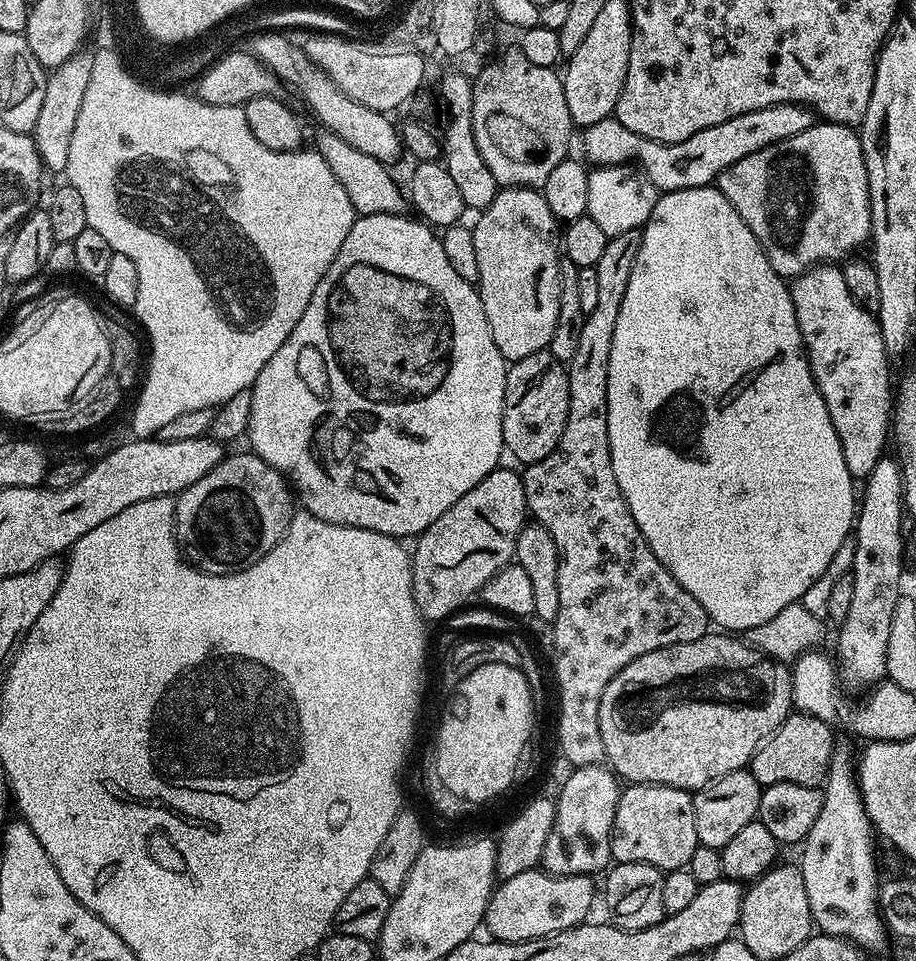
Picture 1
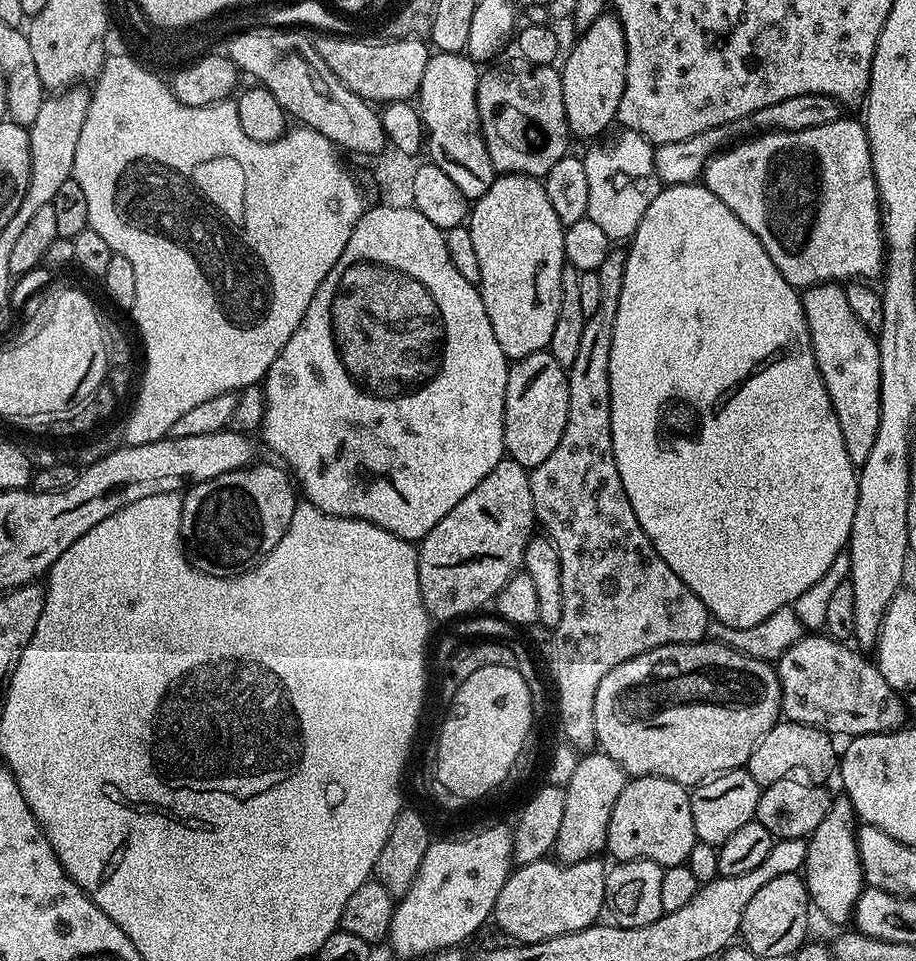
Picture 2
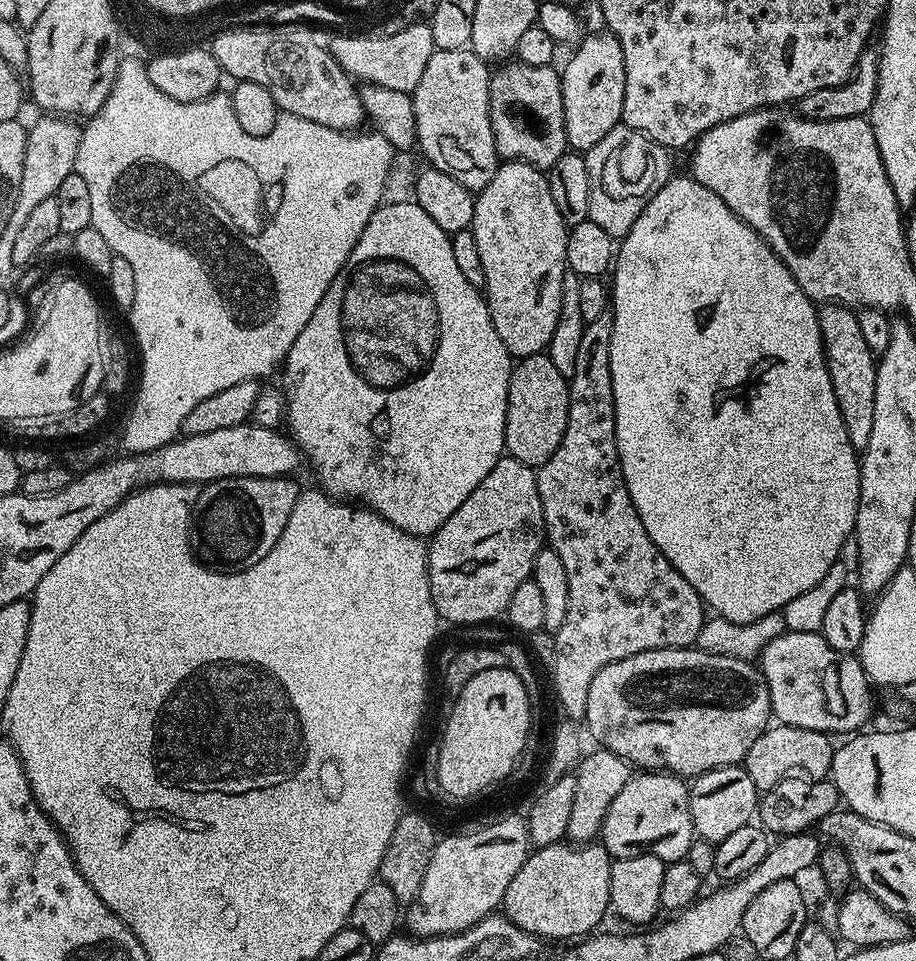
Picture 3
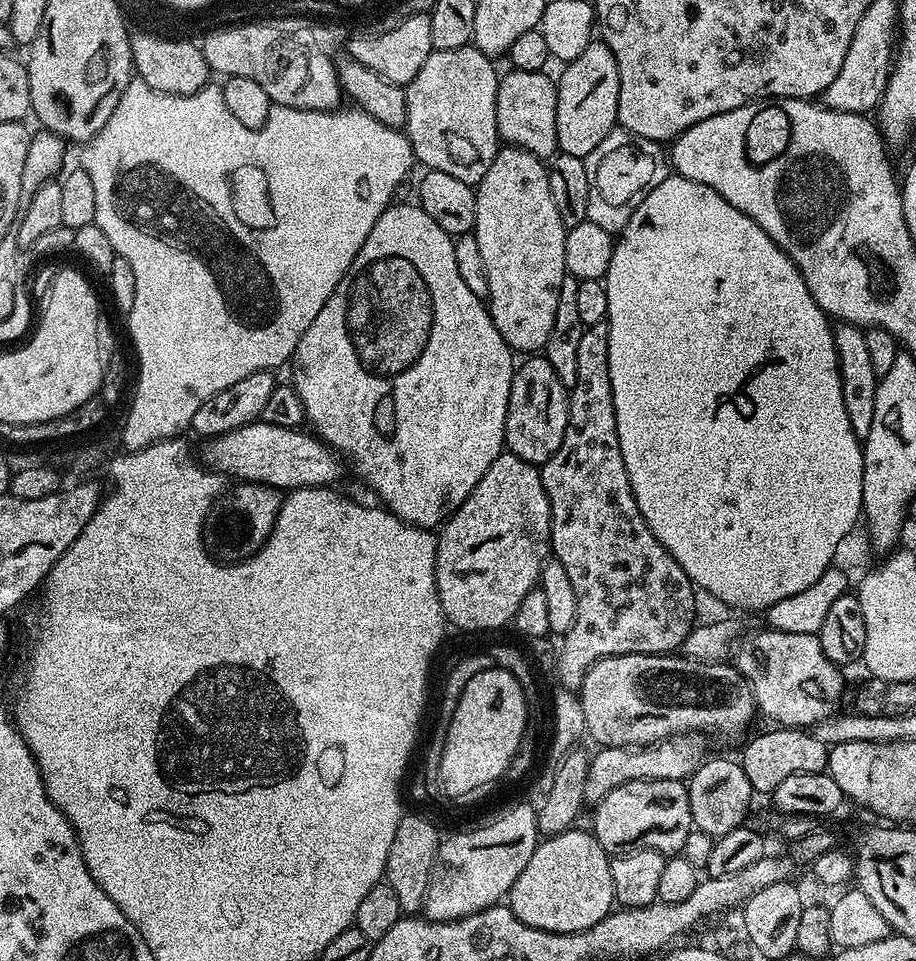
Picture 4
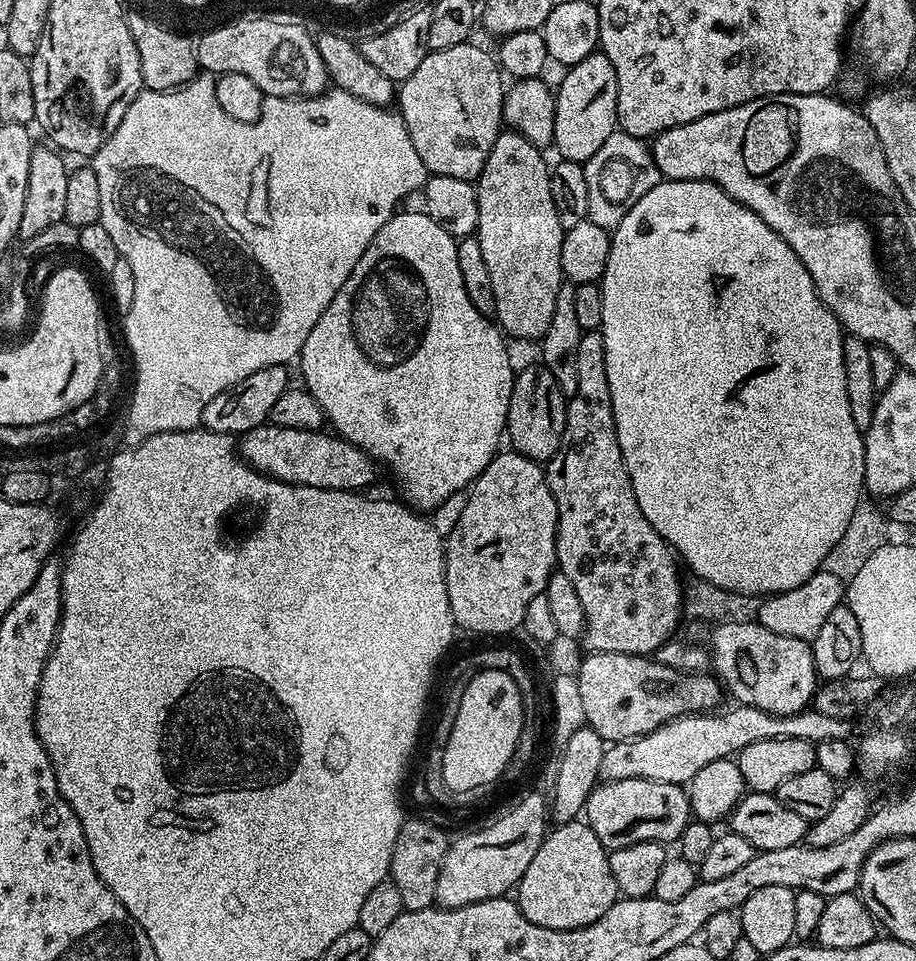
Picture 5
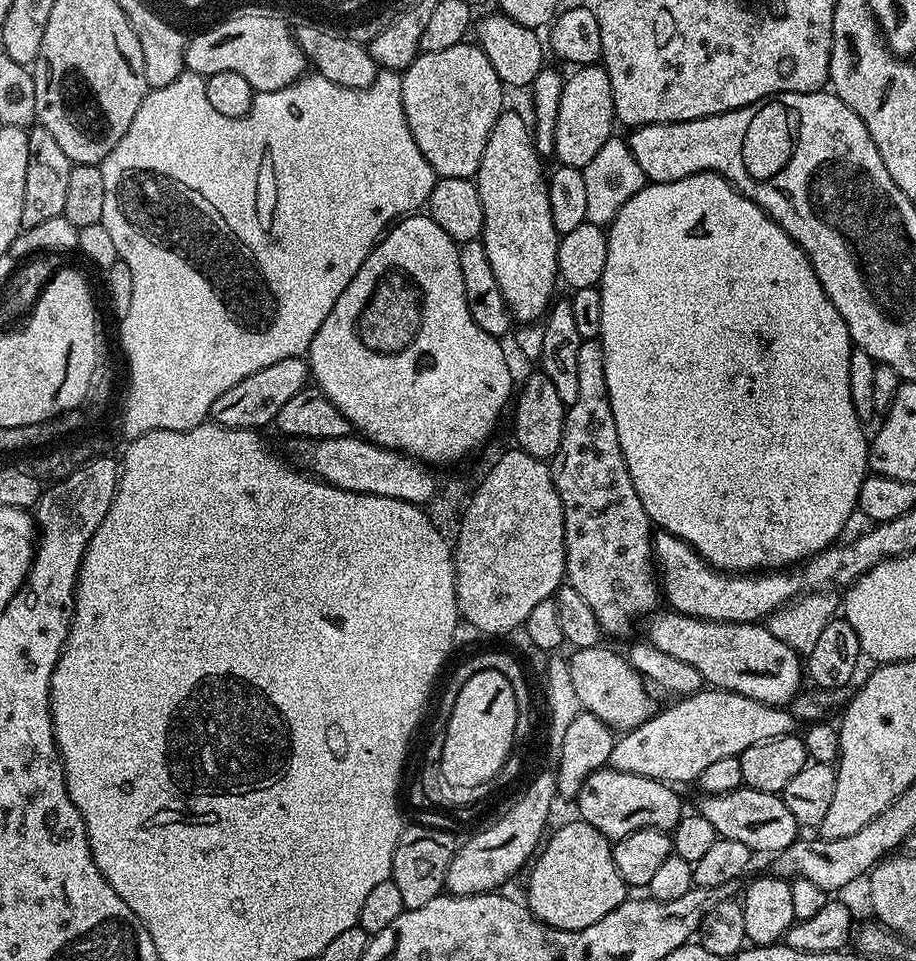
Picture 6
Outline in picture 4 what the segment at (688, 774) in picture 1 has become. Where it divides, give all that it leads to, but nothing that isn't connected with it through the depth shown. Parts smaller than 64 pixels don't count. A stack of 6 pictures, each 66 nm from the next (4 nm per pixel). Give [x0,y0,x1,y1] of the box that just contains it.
[578,654,758,748]

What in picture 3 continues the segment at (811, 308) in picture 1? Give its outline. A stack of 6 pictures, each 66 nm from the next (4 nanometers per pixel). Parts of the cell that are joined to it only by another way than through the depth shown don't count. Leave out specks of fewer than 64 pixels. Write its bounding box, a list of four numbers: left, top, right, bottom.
[819,302,877,450]

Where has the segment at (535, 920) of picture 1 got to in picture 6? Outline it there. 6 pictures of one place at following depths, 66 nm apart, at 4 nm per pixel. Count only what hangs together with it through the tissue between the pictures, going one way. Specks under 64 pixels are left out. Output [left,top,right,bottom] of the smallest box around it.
[526,818,630,932]

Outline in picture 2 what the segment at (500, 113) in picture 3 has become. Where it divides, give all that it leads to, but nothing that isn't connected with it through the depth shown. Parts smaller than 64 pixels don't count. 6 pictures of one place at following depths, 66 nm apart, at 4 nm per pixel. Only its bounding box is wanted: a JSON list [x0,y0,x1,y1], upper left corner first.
[478,56,569,178]

